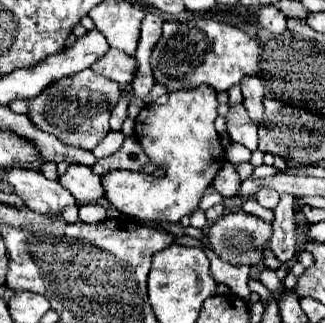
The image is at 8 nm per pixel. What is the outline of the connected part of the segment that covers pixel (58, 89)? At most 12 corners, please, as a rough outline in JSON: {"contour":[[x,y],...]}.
{"contour":[[92,69],[28,101],[40,131],[92,151],[108,135],[116,81]]}

